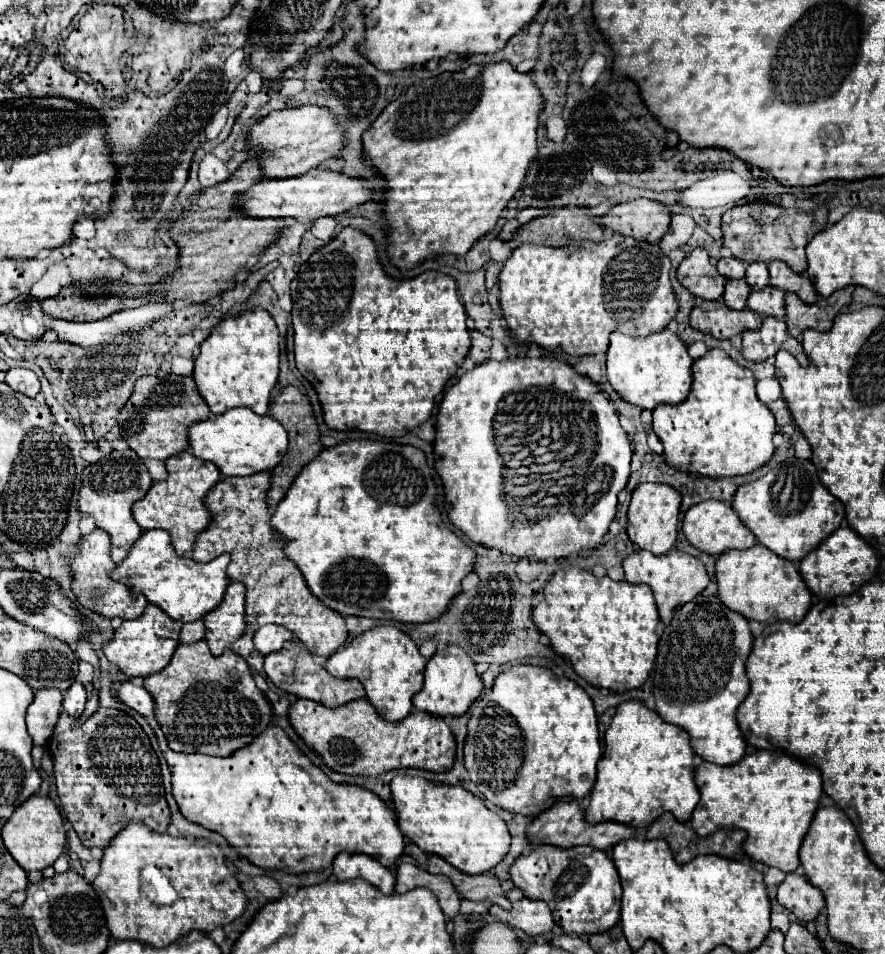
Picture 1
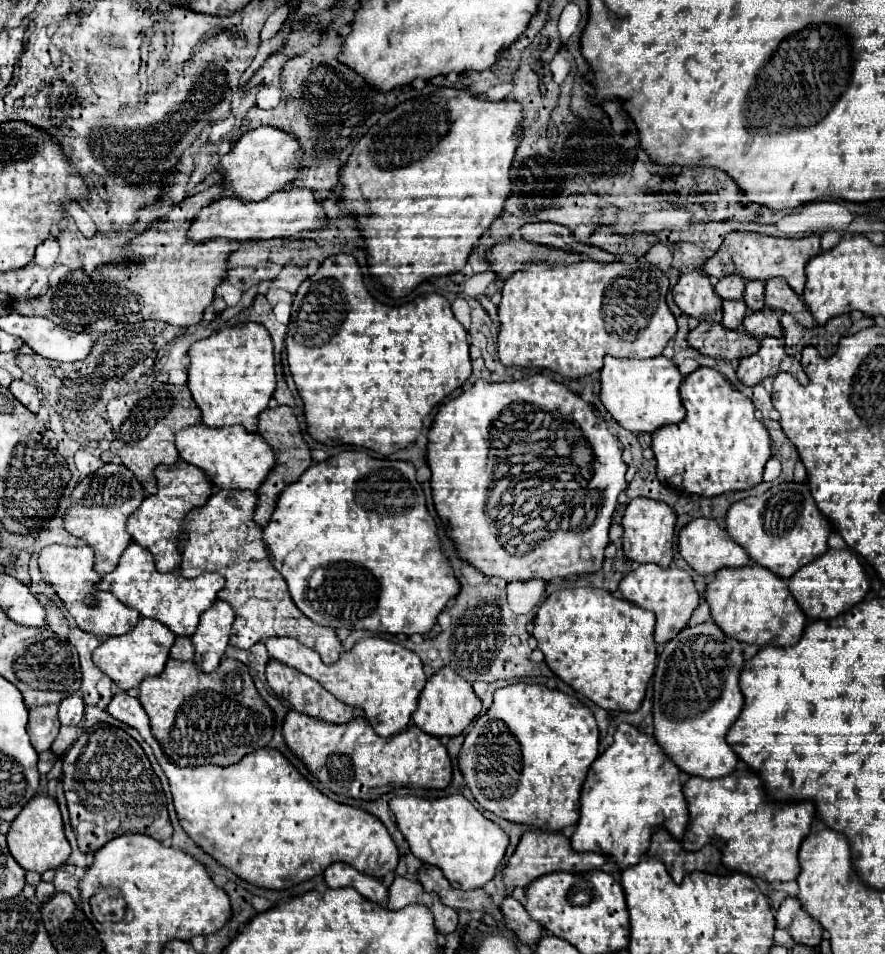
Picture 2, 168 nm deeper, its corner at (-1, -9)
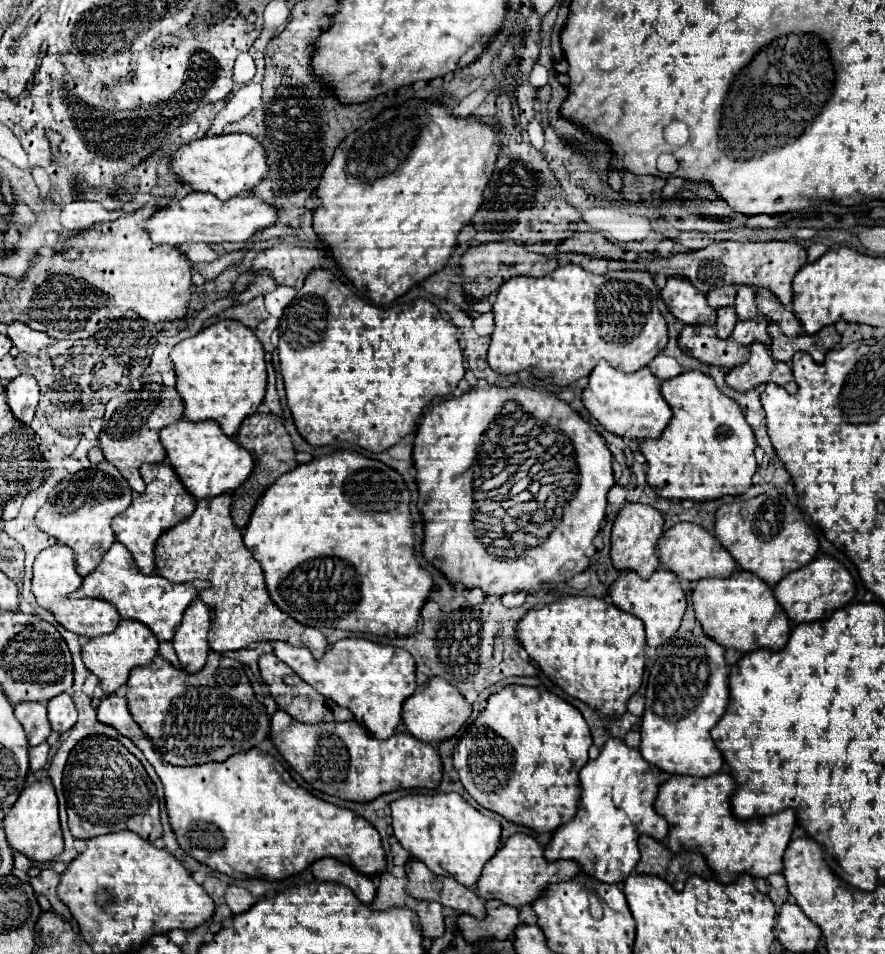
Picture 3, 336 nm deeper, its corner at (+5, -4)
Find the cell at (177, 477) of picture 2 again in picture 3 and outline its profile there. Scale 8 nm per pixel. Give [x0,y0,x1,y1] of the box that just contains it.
[112,462,196,574]

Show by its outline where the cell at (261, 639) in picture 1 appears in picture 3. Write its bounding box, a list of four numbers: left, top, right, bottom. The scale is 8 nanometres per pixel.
[274,638,416,740]

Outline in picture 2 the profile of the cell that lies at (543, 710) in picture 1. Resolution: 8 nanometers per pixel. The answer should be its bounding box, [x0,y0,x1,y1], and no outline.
[460,683,600,831]

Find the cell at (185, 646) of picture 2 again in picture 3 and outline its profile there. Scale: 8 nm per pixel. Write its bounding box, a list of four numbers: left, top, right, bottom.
[160,642,184,670]

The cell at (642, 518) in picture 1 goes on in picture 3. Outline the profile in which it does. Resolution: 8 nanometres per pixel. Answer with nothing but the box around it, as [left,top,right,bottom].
[610,504,664,578]

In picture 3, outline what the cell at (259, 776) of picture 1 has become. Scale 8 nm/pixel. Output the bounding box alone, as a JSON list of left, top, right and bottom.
[98,694,386,880]

